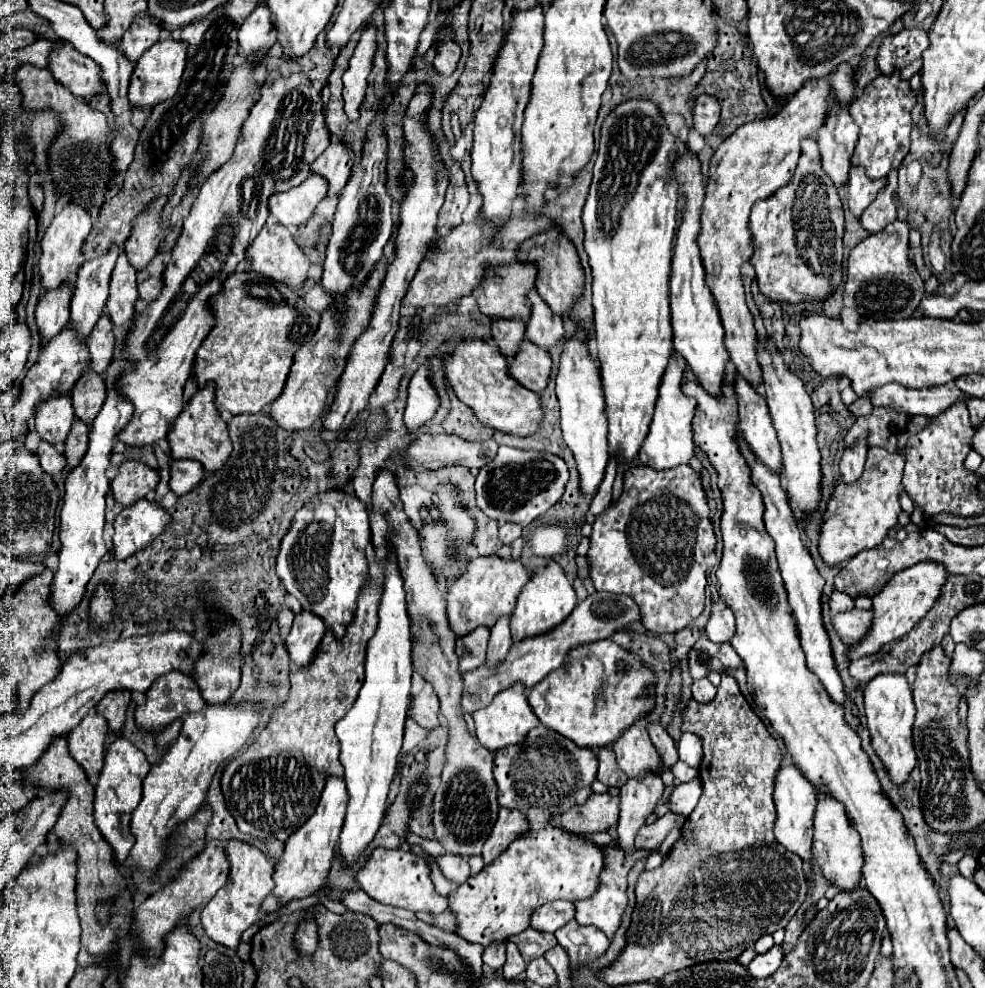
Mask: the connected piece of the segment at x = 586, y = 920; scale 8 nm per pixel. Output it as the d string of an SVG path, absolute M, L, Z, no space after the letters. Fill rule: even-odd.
M603 847L603 853L605 853L605 867L601 873L601 883L599 883L597 895L593 895L593 899L575 901L575 907L577 907L577 923L579 925L595 925L609 939L613 939L617 929L621 927L627 903L629 903L629 899L627 899L627 873L633 865L625 863L625 855L621 855L621 851L617 851L617 847Z

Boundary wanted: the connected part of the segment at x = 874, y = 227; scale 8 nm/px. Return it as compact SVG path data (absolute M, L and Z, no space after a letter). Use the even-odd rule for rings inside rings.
M893 171L893 175L887 175L887 185L879 191L877 199L861 215L861 225L867 231L879 233L887 223L897 219L895 193L897 193L897 171Z

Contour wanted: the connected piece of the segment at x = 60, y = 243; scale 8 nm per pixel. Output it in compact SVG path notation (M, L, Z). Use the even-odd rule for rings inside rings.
M67 203L63 211L53 219L53 223L47 227L47 233L41 241L41 259L39 259L39 273L41 273L41 285L45 291L59 289L63 285L69 285L71 291L75 291L77 271L81 263L85 261L83 245L91 231L91 217L87 211L81 211L81 207Z

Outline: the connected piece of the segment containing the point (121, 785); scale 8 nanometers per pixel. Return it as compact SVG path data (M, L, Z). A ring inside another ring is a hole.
M117 737L105 753L105 763L103 763L103 769L99 775L99 783L95 787L93 807L95 807L97 827L101 829L107 843L113 847L119 863L129 855L129 851L133 847L133 837L129 833L131 811L141 801L141 781L145 779L149 769L151 769L151 765L149 765L145 753L139 751L127 737Z

